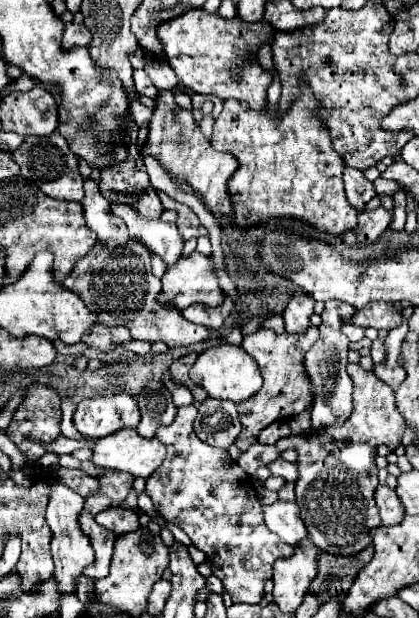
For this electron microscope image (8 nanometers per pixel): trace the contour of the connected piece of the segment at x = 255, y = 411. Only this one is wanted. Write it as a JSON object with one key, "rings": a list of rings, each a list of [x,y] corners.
{"rings":[[[310,326],[306,334],[276,334],[274,330],[260,328],[242,340],[242,348],[258,362],[264,386],[254,398],[248,398],[246,402],[238,404],[238,414],[242,422],[242,432],[236,438],[236,446],[244,452],[248,450],[250,444],[254,444],[258,438],[258,432],[264,430],[268,424],[278,422],[278,420],[290,420],[304,410],[312,408],[312,386],[310,380],[302,368],[302,358],[306,350],[318,340],[318,328]]]}

